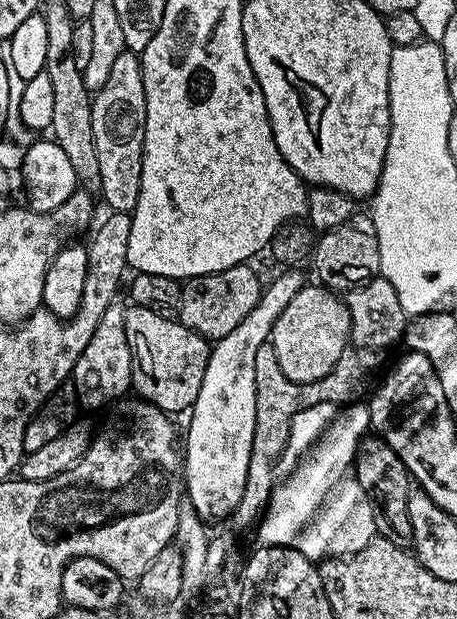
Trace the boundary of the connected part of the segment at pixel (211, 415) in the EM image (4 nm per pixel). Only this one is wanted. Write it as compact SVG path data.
M285 269L273 284L262 290L259 301L227 337L212 344L207 369L203 373L203 385L199 385L199 397L195 397L193 406L188 412L189 428L183 431L183 495L188 506L207 525L213 525L220 519L228 520L243 498L243 485L247 485L247 465L251 465L251 441L255 437L255 353L264 343L269 342L275 321L279 313L287 309L291 297L299 293L303 286L300 270Z

